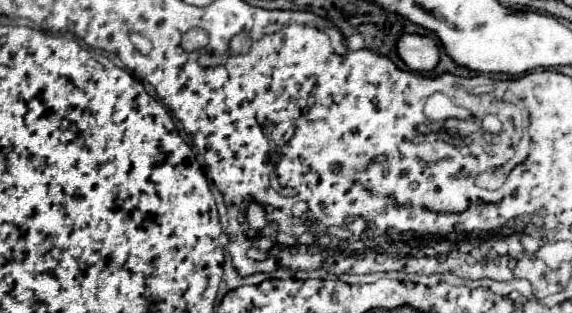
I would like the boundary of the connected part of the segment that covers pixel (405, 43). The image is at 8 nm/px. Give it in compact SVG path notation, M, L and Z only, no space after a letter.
M404 34L398 42L398 56L414 72L430 72L440 62L440 50L428 36Z

